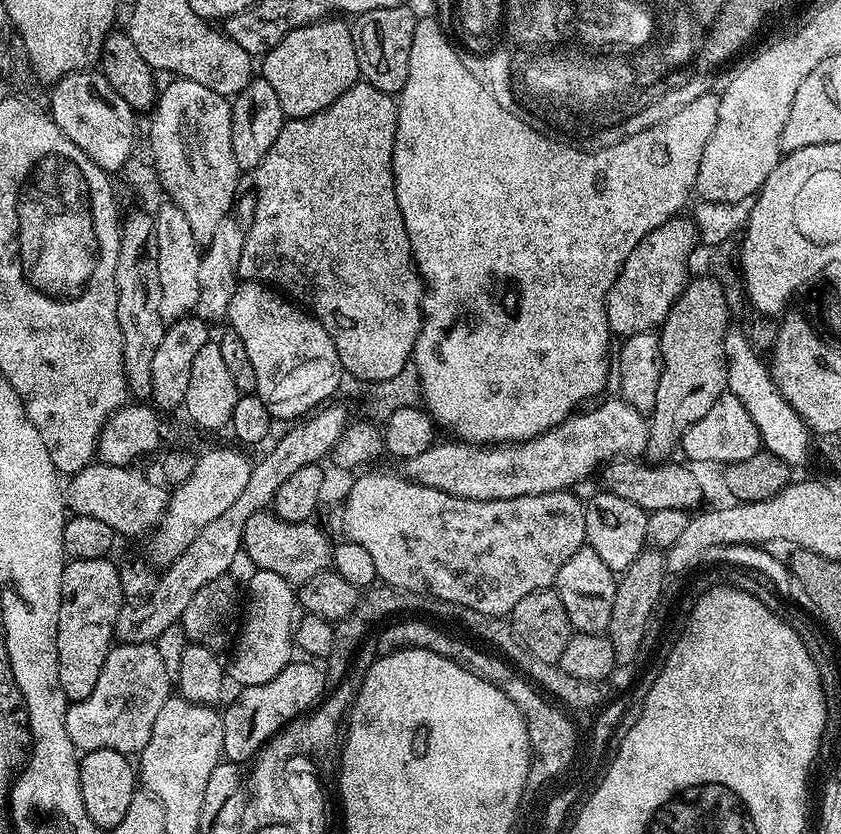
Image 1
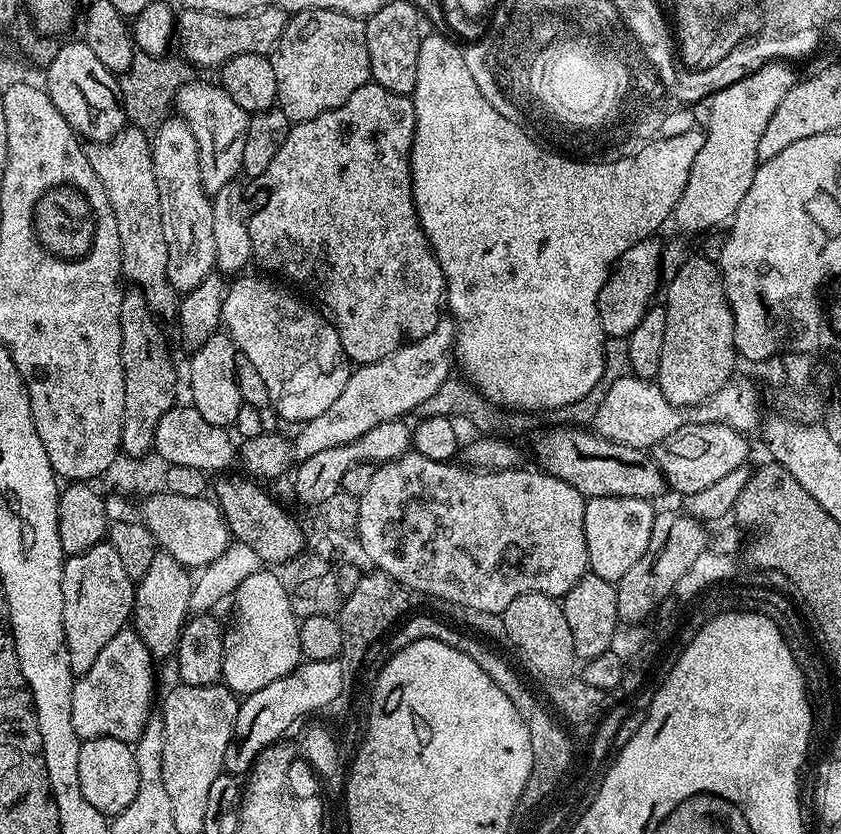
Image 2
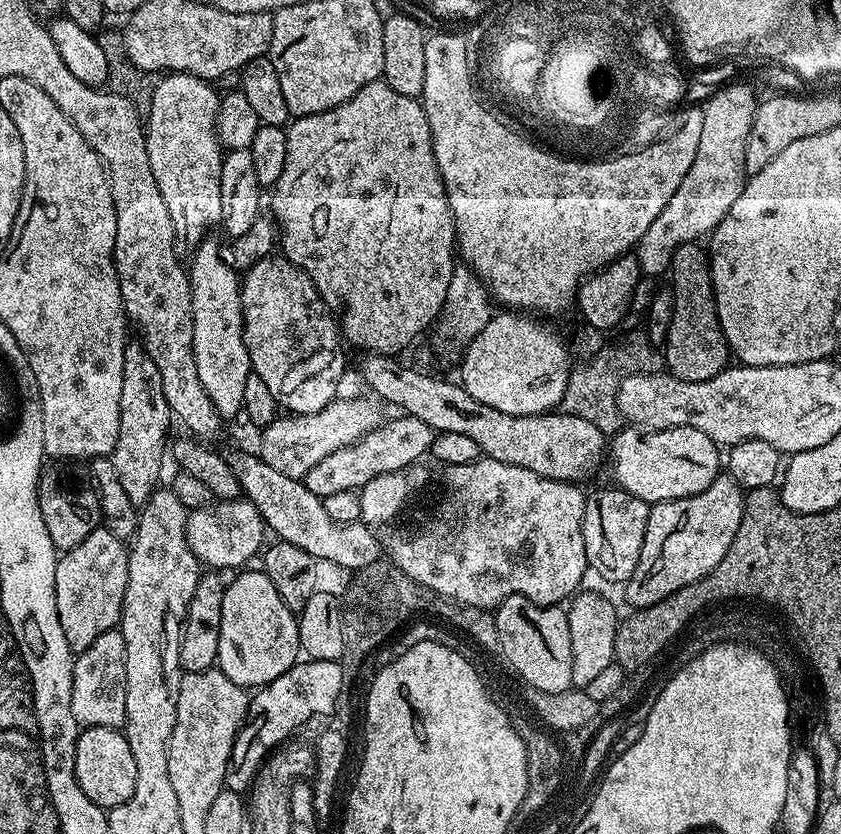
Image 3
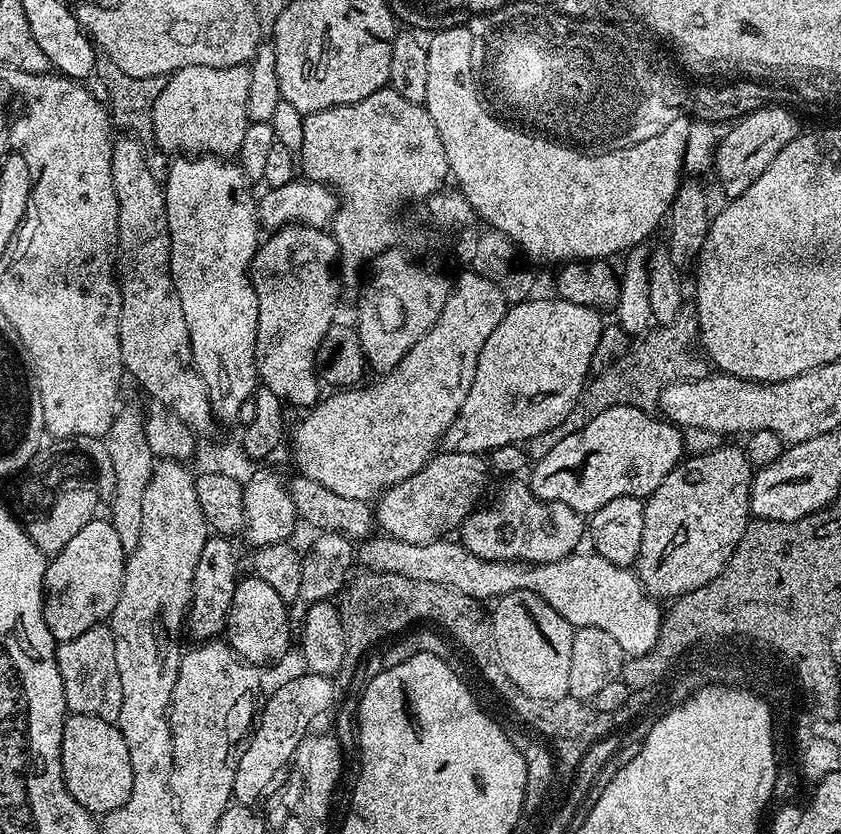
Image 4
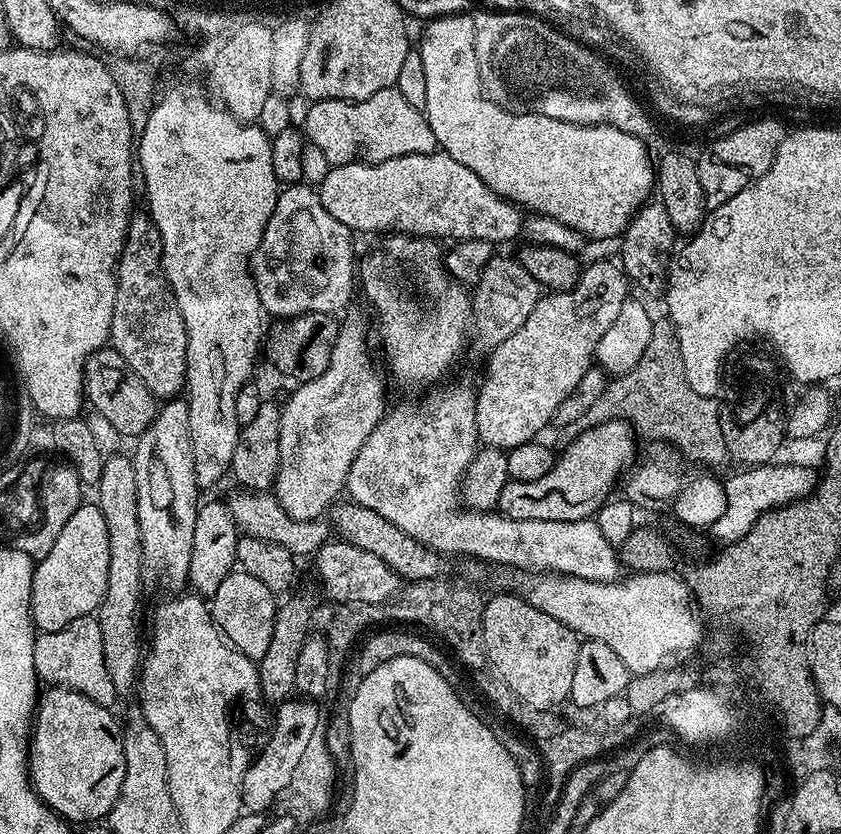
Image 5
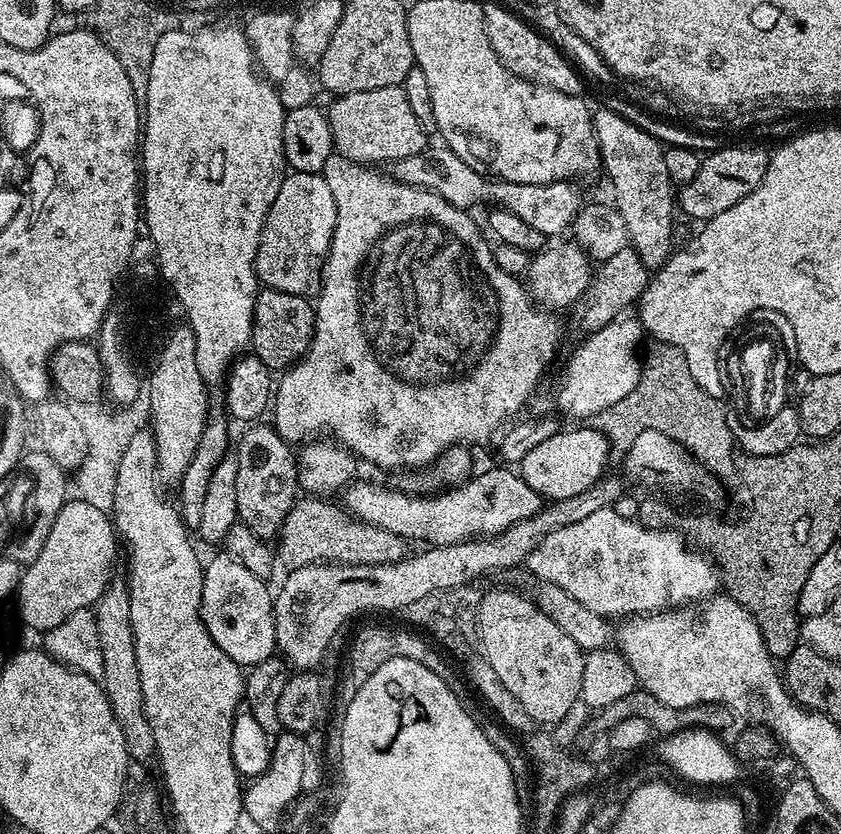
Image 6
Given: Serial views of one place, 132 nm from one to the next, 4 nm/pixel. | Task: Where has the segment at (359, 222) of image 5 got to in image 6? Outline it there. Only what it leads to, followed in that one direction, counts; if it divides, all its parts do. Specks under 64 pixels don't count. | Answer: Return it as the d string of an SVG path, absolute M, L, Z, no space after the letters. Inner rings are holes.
M441 147L441 152L425 151L418 156L405 160L397 160L391 165L390 172L395 179L404 184L413 184L416 188L425 188L437 192L446 202L465 210L472 210L475 204L488 204L510 210L517 218L522 218L526 226L534 226L538 234L545 238L556 238L559 232L567 233L571 229L576 215L580 213L582 199L575 183L567 180L550 182L549 184L527 184L526 182L510 182L489 178L482 172L476 172L469 164L462 162L458 154Z

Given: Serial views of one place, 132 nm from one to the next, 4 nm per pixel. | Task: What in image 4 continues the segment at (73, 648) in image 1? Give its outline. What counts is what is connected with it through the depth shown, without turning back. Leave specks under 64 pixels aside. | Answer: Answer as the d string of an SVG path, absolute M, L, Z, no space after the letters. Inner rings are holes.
M94 518L78 530L78 535L73 538L57 556L48 560L48 568L44 572L44 617L50 634L63 642L70 638L78 638L78 634L86 634L96 624L105 623L111 617L114 606L118 606L118 594L122 594L124 581L124 566L126 553L114 531L111 519Z

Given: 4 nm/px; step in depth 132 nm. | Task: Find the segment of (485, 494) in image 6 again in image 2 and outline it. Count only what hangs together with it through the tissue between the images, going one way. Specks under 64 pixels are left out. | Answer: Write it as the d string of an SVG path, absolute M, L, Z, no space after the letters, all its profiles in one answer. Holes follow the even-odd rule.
M687 423L656 445L654 459L664 474L667 487L687 498L690 494L698 494L698 490L714 486L718 478L726 478L730 470L738 470L738 466L745 464L749 459L748 440L745 433L725 424Z

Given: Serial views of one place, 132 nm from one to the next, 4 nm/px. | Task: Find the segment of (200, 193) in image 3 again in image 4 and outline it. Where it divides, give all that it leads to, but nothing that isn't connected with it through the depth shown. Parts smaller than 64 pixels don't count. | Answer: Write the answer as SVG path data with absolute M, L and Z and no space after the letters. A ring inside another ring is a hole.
M242 64L229 68L186 66L171 73L164 81L162 94L158 94L158 102L154 102L154 144L164 152L187 154L189 157L201 154L235 157L250 123L248 99L251 77L251 71Z

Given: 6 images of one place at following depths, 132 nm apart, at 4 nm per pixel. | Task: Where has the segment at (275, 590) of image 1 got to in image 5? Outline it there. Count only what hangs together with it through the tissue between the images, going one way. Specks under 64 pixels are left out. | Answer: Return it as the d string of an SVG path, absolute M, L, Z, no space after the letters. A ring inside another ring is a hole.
M234 570L229 576L222 578L222 584L210 598L212 620L219 626L225 640L257 662L270 646L277 607L277 597L269 588L262 586L258 578L250 578L250 574L239 570Z

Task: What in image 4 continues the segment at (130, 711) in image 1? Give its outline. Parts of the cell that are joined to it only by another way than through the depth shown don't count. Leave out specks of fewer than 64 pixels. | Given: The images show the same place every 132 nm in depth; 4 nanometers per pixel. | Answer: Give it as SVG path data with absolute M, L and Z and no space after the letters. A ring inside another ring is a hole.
M107 623L96 624L86 630L86 634L78 634L78 638L63 641L57 647L56 661L62 674L68 712L115 722L118 714L122 714L122 678L118 678L111 627Z

